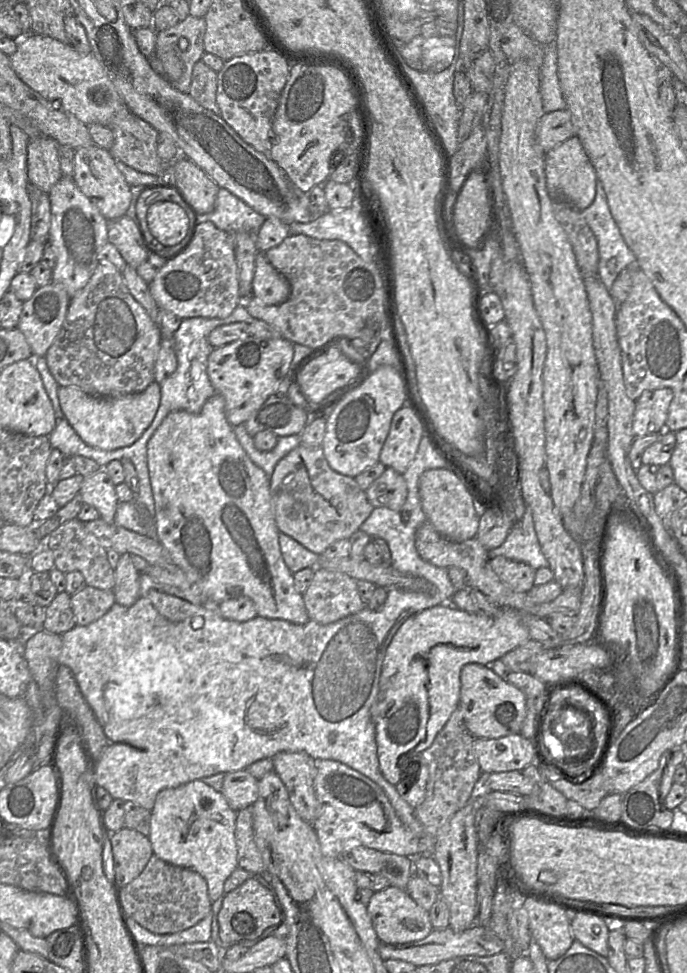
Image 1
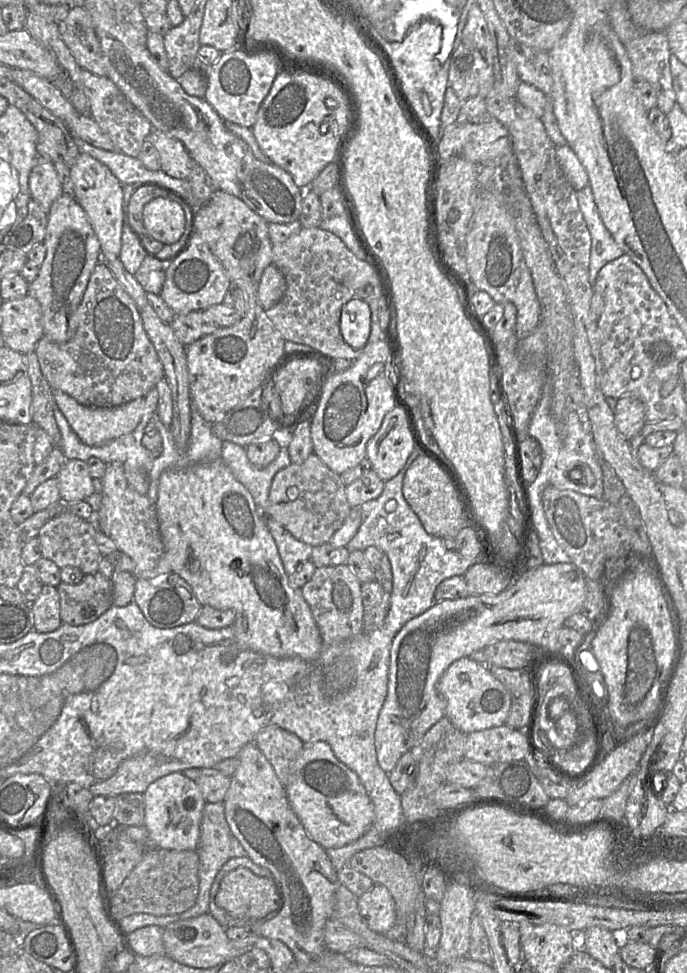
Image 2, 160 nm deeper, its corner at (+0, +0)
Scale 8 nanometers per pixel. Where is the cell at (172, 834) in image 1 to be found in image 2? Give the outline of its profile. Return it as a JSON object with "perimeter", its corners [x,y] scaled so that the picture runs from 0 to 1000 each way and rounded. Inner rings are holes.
{"perimeter":[[[252,793],[220,805],[208,818],[211,823],[210,849],[226,872],[287,875],[300,822],[285,804],[265,793]]]}

